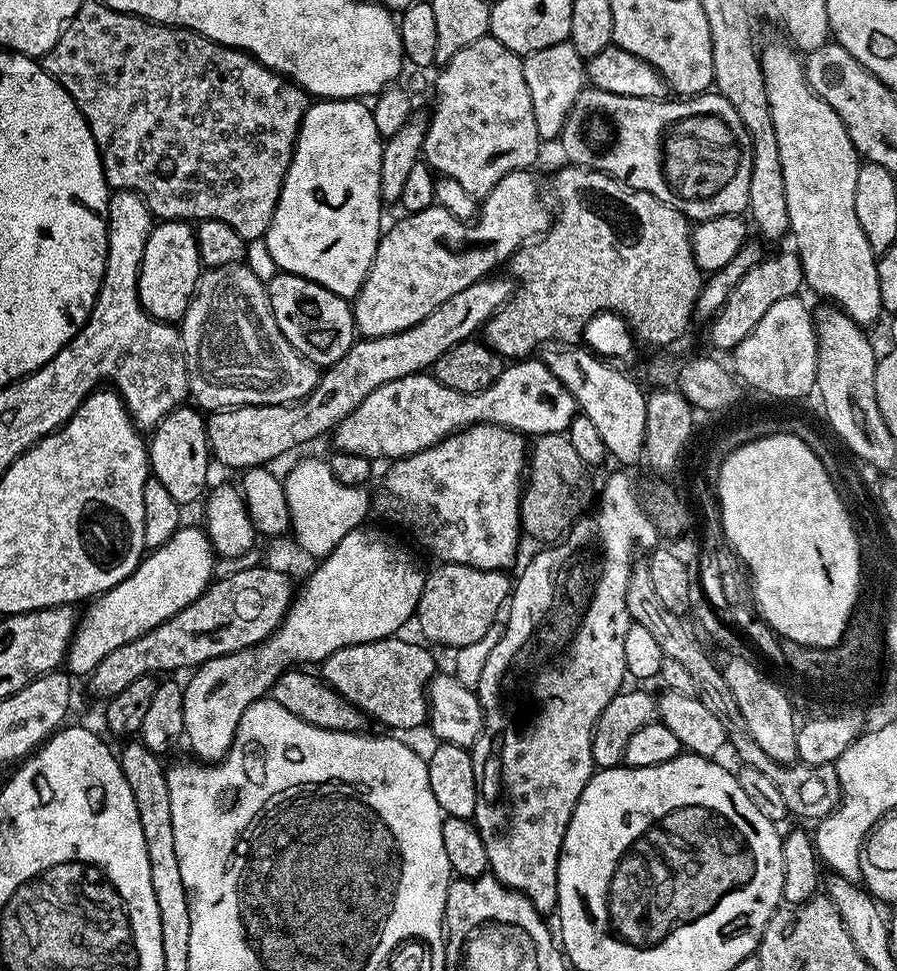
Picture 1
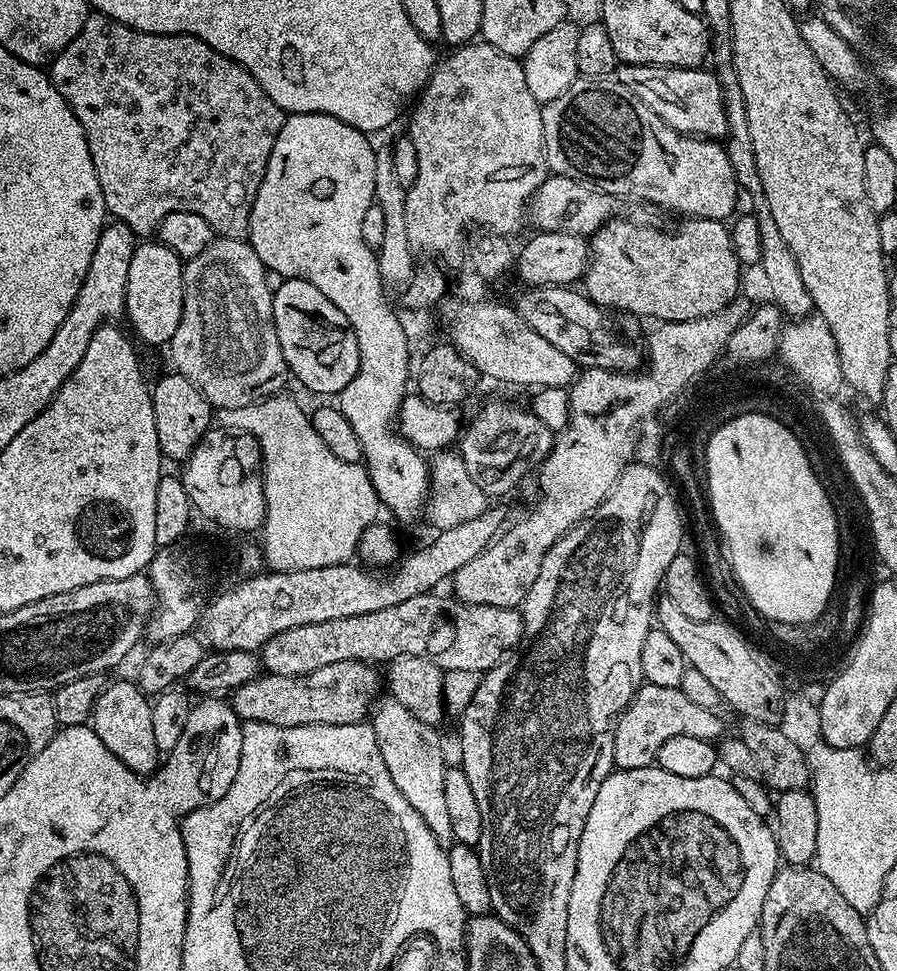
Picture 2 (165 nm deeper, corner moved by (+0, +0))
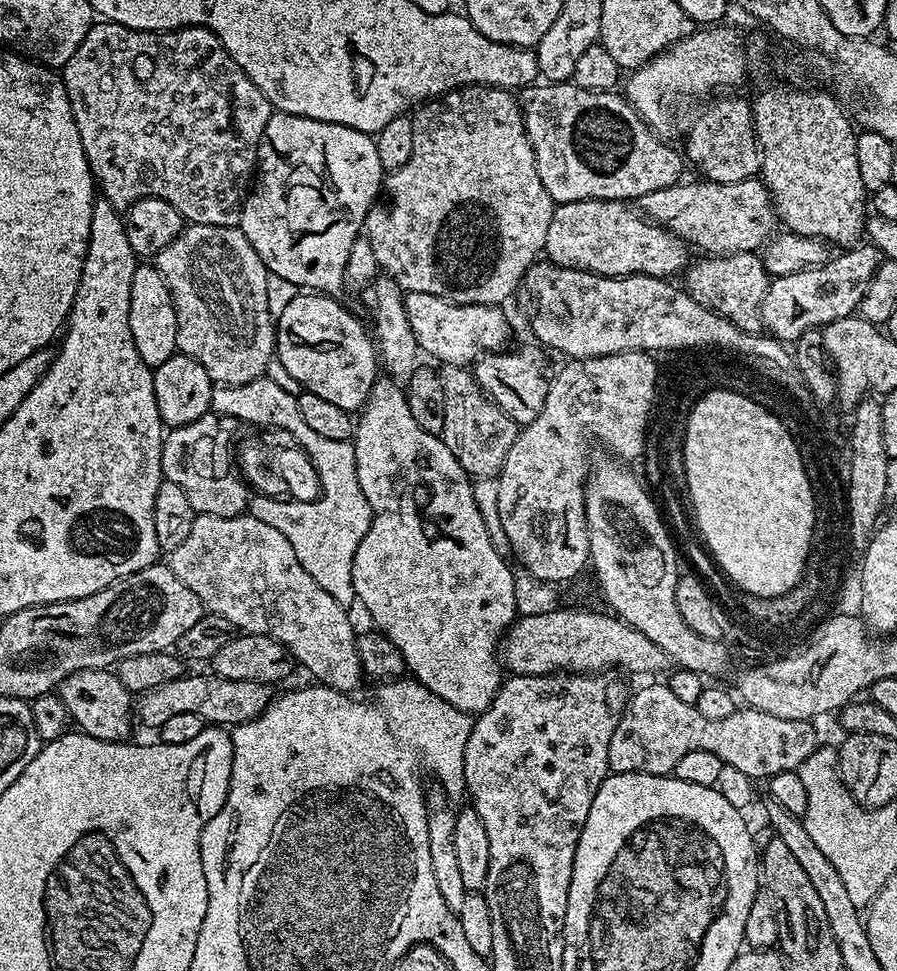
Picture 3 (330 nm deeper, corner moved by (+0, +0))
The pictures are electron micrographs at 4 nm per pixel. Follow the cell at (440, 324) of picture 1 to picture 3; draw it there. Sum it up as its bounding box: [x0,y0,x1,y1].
[543,200,690,278]

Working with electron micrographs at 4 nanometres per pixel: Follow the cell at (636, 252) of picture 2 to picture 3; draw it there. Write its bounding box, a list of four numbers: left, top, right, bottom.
[686,252,770,332]

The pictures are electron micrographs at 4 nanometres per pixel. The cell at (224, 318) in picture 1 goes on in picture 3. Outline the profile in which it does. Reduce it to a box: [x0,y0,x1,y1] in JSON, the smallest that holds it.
[154,223,276,386]

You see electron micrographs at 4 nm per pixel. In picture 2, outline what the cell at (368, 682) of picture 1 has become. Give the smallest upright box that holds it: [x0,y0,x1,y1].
[231,660,382,726]

